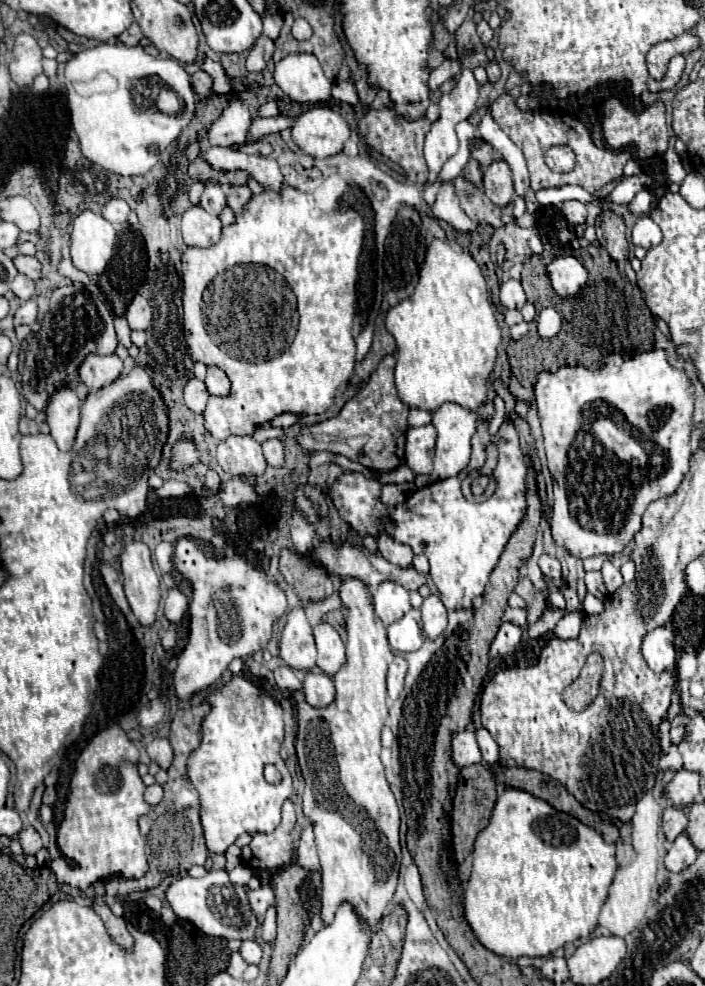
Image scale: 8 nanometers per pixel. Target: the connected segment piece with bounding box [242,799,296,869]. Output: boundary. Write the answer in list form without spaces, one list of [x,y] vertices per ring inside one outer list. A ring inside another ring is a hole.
[[[288,799],[282,807],[282,823],[272,833],[252,835],[252,843],[242,849],[242,859],[250,867],[280,869],[294,857],[290,831],[296,825],[294,803]]]

